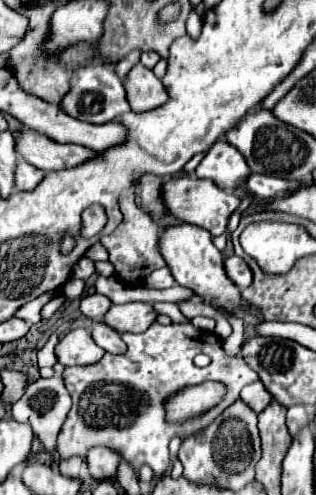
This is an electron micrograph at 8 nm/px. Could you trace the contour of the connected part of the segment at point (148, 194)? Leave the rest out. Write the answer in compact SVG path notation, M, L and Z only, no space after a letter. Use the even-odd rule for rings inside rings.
M143 173L143 177L139 177L135 181L135 197L141 199L141 207L147 209L151 213L151 217L159 223L159 229L163 231L167 225L177 225L177 223L183 223L183 221L171 221L171 217L167 217L163 213L163 201L159 201L161 193L163 193L163 179L157 177L157 175L147 175Z

